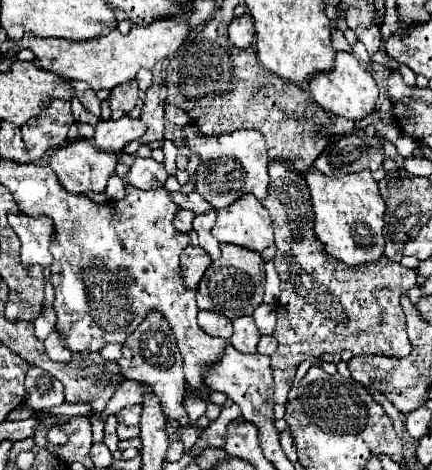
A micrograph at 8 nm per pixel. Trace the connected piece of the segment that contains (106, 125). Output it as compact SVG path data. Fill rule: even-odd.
M124 115L118 121L100 121L96 125L96 135L92 143L96 143L104 151L120 151L124 149L130 141L140 139L146 133L146 123L140 119L132 119Z

